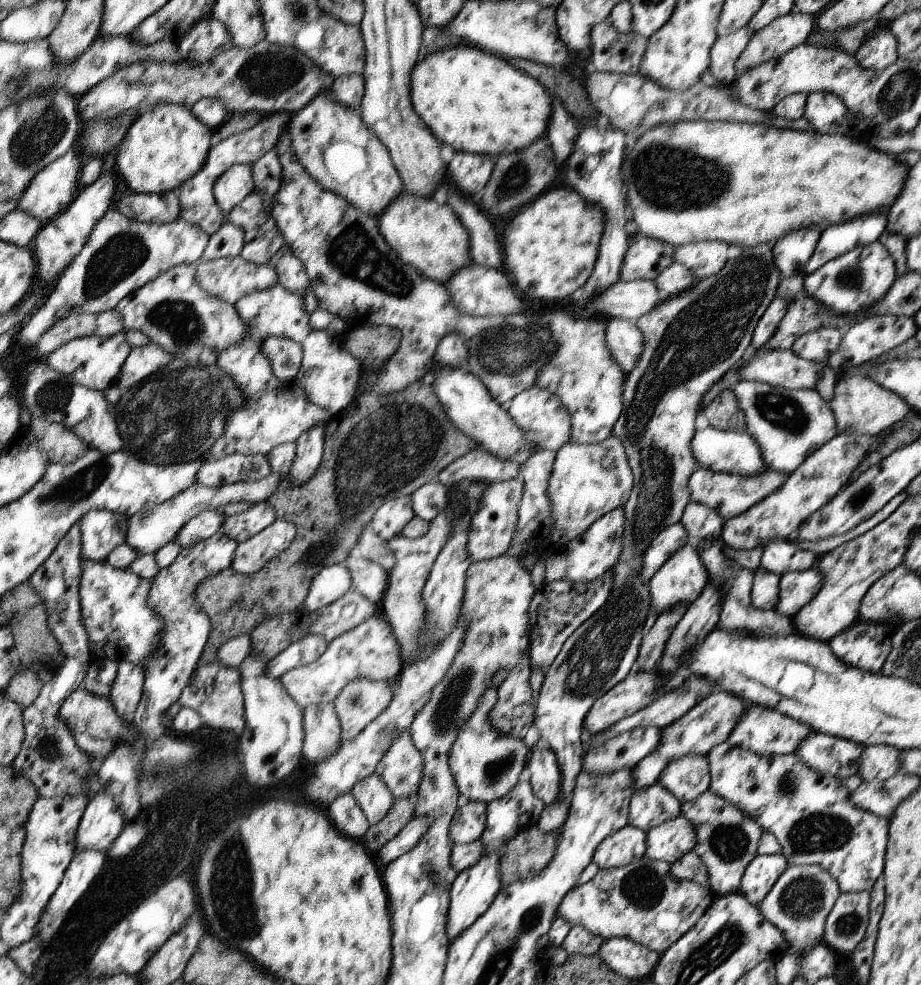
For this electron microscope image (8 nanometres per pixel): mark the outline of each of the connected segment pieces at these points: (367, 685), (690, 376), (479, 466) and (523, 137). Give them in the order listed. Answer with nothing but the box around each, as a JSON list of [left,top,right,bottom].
[[333,679,394,742],[533,243,780,833],[437,446,521,489],[413,46,553,157]]

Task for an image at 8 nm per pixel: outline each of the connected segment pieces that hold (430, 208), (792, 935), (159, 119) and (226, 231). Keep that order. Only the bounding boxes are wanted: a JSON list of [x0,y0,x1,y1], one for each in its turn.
[[376,192,474,283],[757,864,841,955],[116,103,215,193],[202,220,245,261]]

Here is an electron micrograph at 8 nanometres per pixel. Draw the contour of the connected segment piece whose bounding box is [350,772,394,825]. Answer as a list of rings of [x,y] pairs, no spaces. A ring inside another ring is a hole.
[[[375,772],[355,784],[350,793],[360,805],[370,825],[379,823],[394,802],[386,783]]]

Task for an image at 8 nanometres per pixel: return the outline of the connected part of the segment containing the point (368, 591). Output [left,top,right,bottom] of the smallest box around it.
[344,556,389,606]

